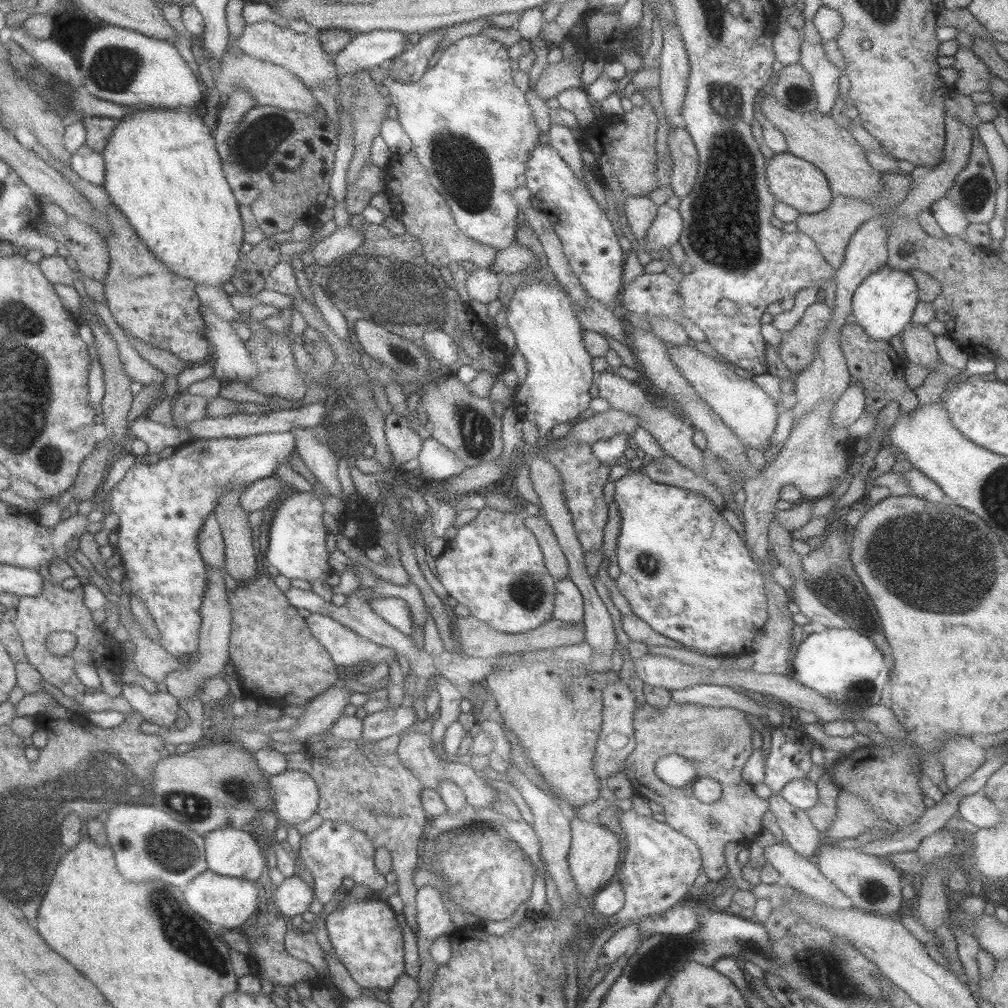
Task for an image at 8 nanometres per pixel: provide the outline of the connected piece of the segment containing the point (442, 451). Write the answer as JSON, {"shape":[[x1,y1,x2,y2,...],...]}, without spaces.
{"shape":[[432,438,423,441,417,458,421,464,421,478,426,478,428,482,458,475,467,467,459,456]]}

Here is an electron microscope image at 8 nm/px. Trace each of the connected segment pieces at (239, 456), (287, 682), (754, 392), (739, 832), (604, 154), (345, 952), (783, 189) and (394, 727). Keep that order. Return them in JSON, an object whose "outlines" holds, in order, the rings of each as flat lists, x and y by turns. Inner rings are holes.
{"outlines":[[[272,432,257,434,241,438,218,438,218,439,199,439,196,442,186,442,182,446,179,446,172,457,160,459,157,464,151,463,138,463,132,465,127,471,126,475,122,477,122,480,114,486,111,490,112,498,110,499,111,512,114,512,120,519,118,529,118,545,116,548,122,555,122,565,126,570,125,576,130,581,131,592,136,595,140,600,144,601,144,604,148,607,154,623,156,623,156,629,160,633,159,644,169,654,172,654,174,659,182,660,183,664,187,664,189,660,194,660,198,655,198,642,200,639,202,616,199,613,204,593,207,591,207,568,208,565,205,560,200,556,196,537,198,531,201,529,202,523,206,520,206,517,215,510,219,503,219,498,223,495,223,492,227,490,233,490,236,486,247,486,251,482,266,477,272,477,275,474,275,470,284,463,288,463,291,452,297,452,295,450,295,438,292,433,288,432]],[[257,576,249,582,240,583,236,590,228,591,228,596,232,616,230,658,236,665,244,697,282,710,289,706,307,704,332,686,341,683,338,667,334,665,330,654,312,635,309,623,306,623,298,609,288,602,287,596,276,586,271,576]],[[666,345,670,360,681,375,732,432,746,444,746,447,751,445,752,448,764,452,771,446,769,438,776,430,781,409,763,388,760,388,752,378,740,377,724,363,717,362,714,357,694,349,693,346]],[[646,703,642,707,637,707,633,716,633,727,636,730,635,749,624,760,622,771,643,797,654,800,664,808,666,823,694,841,702,857,703,869,712,881,719,881,727,876,728,869,723,858,726,843,736,841,747,845,761,834,763,825,769,817,769,802,754,793,753,784,742,779,742,769,754,750,752,741,757,739,756,730,750,724,750,720,754,720,754,715,736,708,708,708,675,703,671,703,665,710,658,710],[719,742,723,742,723,747,717,745],[672,754,682,756,694,765,696,777,693,778,692,784,683,787,670,786,656,776,656,763],[700,778,714,778,721,784,722,793,718,800,703,803,694,795,693,784]],[[647,100,642,106,634,106,630,112,621,116,599,116,594,125,584,127,580,142,586,144,588,151,596,154,592,173,608,192,612,190,612,200,617,211,623,217,624,200,628,196,647,196,658,188,656,172,658,172,656,152,656,130,658,130,658,114]],[[348,894,341,905,326,916,325,925,336,956,361,988,373,993,377,990,388,993,405,973,401,922,388,902,380,899,378,895,358,900]],[[789,152,776,153,767,160,767,182,775,200,784,202,800,213,816,214,825,210,835,197,826,176,814,164]],[[390,707,388,710,367,714,363,719,361,738,375,744,377,740,402,735,416,721,413,707]]]}

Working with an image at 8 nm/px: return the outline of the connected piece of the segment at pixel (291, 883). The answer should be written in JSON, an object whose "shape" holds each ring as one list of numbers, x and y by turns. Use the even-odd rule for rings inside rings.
{"shape":[[299,876,286,877,276,887,272,902,280,916,303,915,312,904,312,889]]}

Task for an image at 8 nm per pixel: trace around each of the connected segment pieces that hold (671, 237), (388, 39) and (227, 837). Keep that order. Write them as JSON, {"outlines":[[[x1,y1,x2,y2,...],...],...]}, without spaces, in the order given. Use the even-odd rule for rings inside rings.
{"outlines":[[[666,203,659,206,656,220,652,222,645,236,645,250,660,251,661,248,669,248,672,244,679,242,683,222,679,210,670,208]],[[373,30,355,34,335,56,335,70,346,80,361,70,372,70,391,62,403,52,406,34,396,30]],[[222,828,205,836,208,869,216,874,256,881,267,868,250,829]]]}

